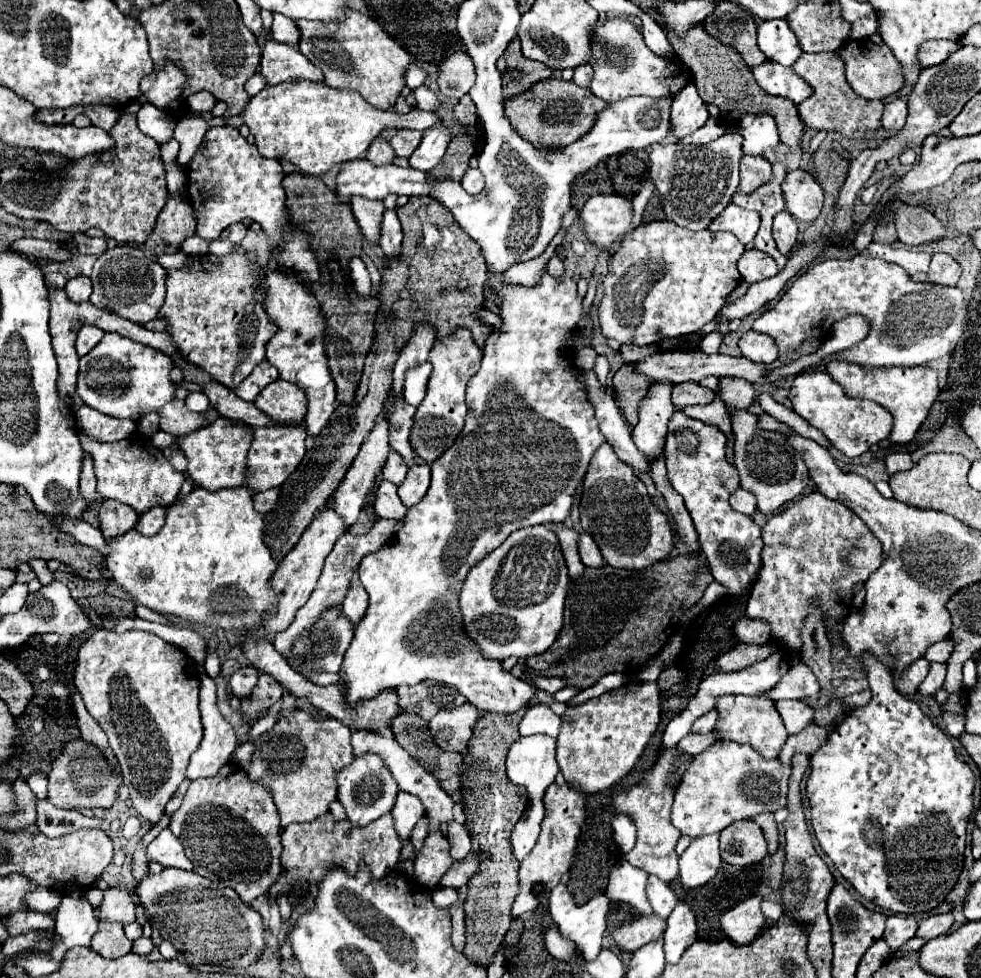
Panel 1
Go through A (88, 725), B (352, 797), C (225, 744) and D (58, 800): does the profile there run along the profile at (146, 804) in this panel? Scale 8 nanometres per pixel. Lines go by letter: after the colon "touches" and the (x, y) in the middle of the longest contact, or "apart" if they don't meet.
A: touches (96, 722)
B: apart
C: touches (201, 725)
D: touches (121, 776)

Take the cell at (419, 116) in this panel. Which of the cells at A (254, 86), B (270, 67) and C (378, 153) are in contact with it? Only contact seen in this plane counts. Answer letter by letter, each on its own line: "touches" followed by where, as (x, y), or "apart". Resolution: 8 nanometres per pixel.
A: touches (260, 91)
B: touches (296, 78)
C: touches (370, 144)

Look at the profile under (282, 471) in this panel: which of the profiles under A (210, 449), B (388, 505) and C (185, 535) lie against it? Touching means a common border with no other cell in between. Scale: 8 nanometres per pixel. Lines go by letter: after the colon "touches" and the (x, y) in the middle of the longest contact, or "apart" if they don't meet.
A: touches (247, 453)
B: apart
C: touches (248, 488)

